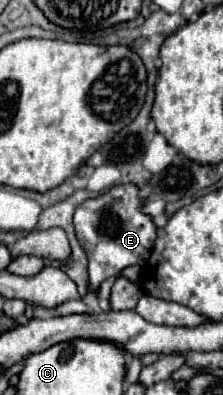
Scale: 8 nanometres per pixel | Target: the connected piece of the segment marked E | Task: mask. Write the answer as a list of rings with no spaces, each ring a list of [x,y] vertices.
[[[125,183],[109,189],[107,193],[87,199],[75,211],[75,233],[79,243],[89,255],[89,285],[97,291],[99,283],[123,271],[129,265],[143,265],[151,257],[157,227],[153,219],[143,213],[143,199],[135,183]]]

